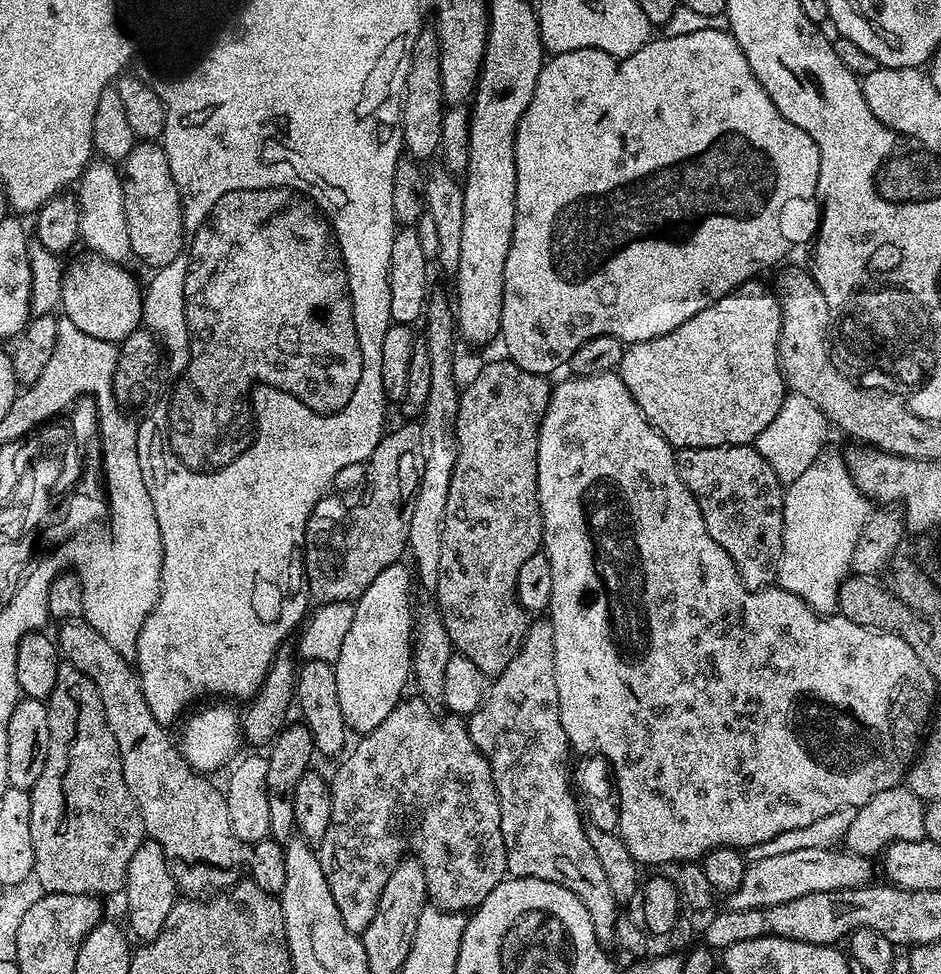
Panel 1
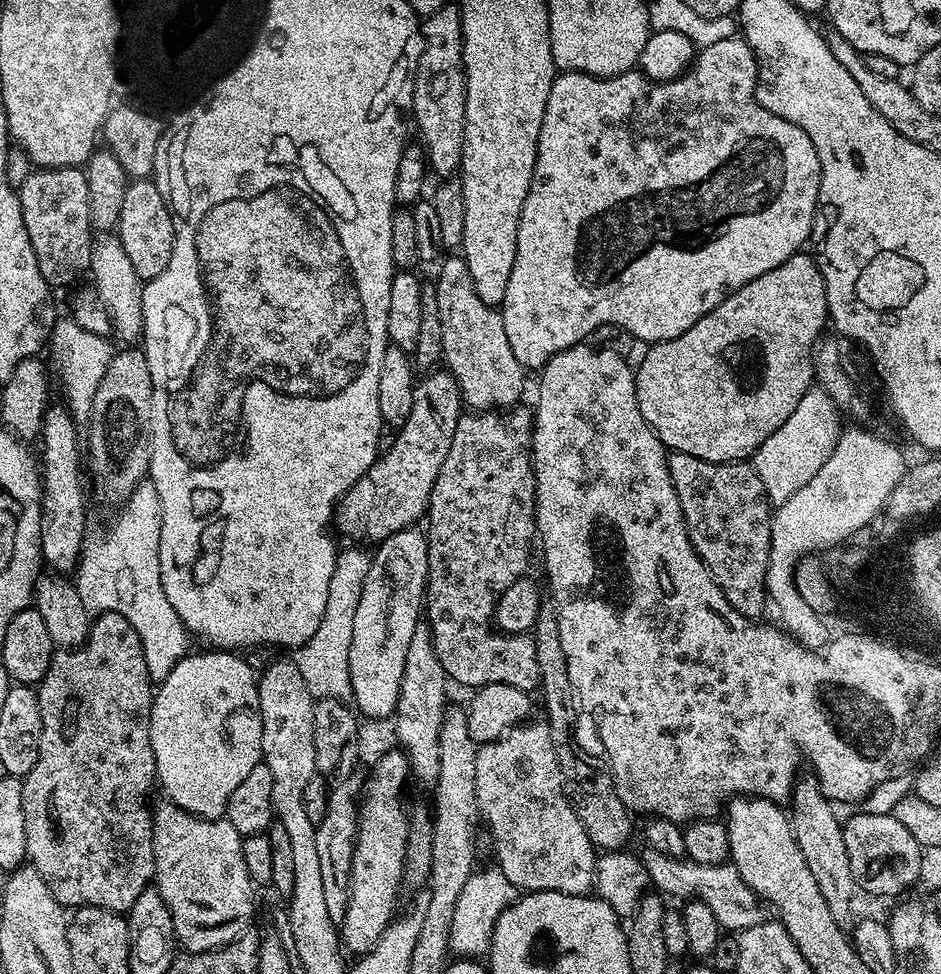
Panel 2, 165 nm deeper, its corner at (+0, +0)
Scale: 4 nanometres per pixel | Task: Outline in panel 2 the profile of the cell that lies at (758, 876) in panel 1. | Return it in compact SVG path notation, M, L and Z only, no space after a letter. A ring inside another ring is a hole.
M645 847L642 861L651 880L651 887L665 897L677 896L680 902L700 900L718 918L721 929L732 934L745 932L750 926L758 926L766 919L766 905L750 886L742 880L742 874L732 863L718 866L702 866L690 859L678 860L666 854L658 854L658 850Z

